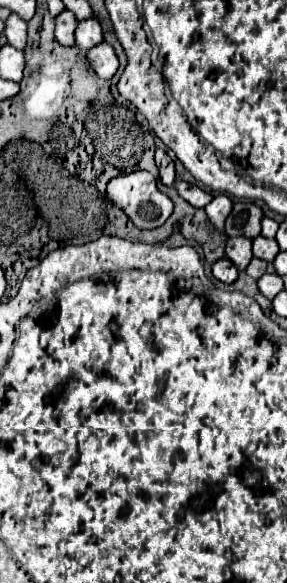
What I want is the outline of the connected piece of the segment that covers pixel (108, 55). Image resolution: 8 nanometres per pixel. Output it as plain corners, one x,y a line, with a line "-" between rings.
100,42
100,44
92,46
90,50
86,50
86,60
88,60
90,68
102,80
110,80
118,68
118,58
114,54
114,48
106,42

